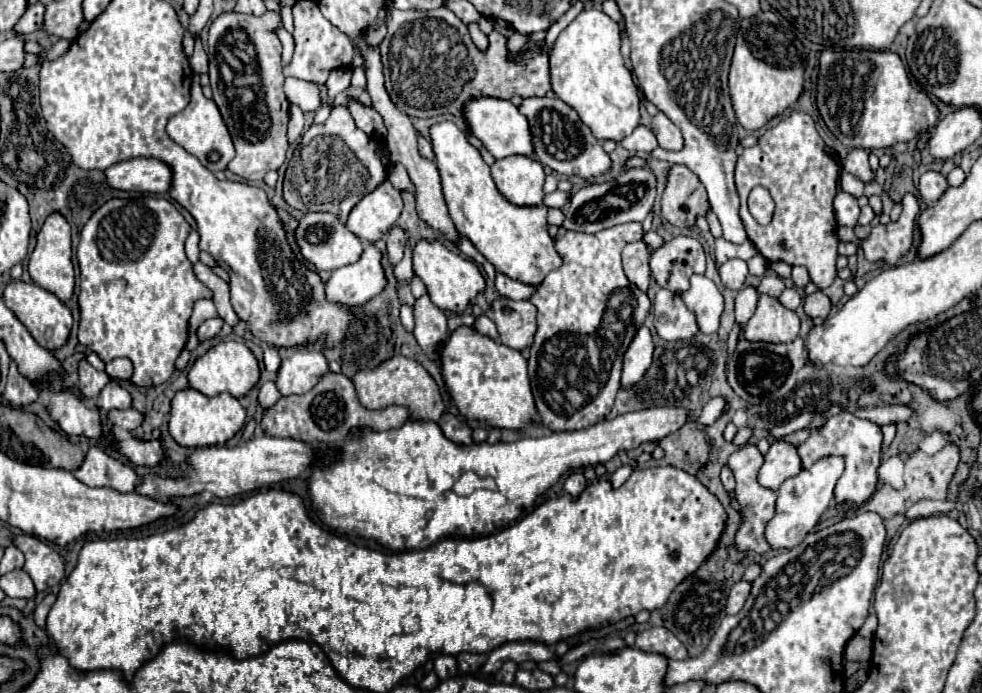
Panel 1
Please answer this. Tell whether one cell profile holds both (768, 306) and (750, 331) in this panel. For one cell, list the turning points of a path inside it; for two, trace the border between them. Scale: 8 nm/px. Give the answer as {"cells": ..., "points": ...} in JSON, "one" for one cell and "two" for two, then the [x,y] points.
{"cells":"one","points":[[758,319]]}

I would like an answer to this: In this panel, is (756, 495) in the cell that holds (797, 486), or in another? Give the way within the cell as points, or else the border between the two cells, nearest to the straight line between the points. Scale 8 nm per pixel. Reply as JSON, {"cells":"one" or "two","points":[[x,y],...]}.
{"cells":"two","points":[[773,552],[765,532],[768,529],[768,523],[776,514],[776,491]]}

